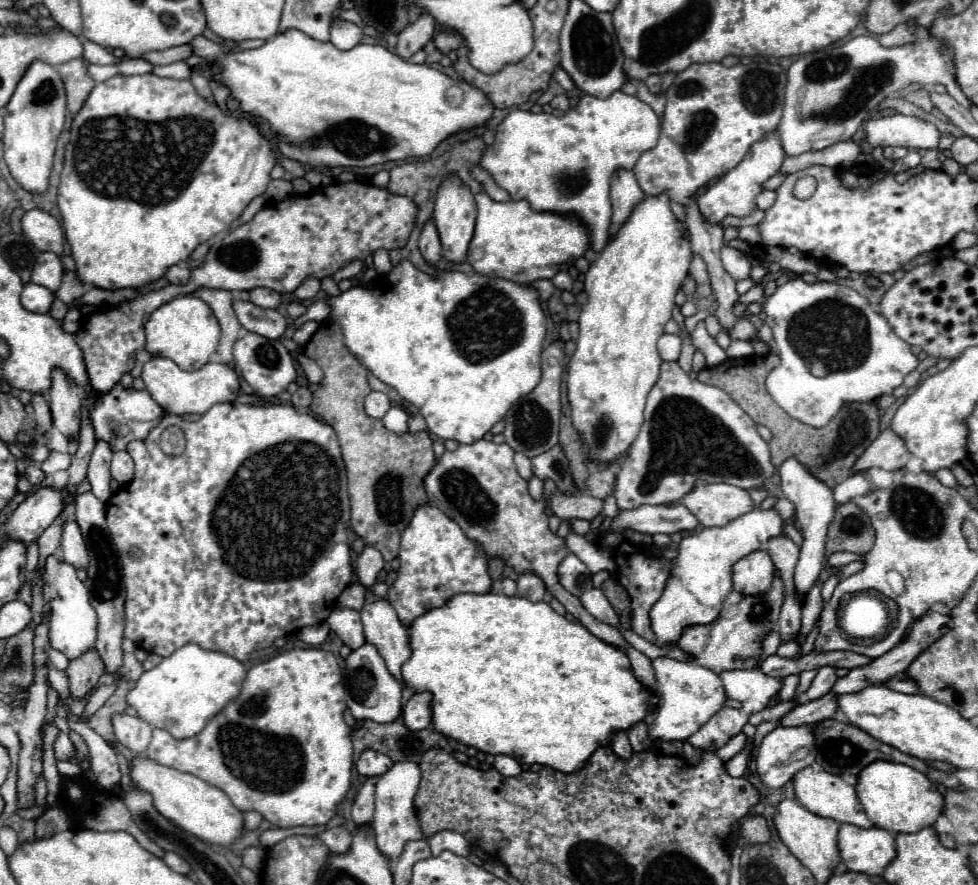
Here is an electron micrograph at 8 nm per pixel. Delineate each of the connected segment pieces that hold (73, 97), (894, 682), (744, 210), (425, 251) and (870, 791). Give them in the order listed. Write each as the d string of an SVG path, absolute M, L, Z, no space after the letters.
M81 58L57 66L57 72L61 74L61 80L67 90L67 108L71 114L77 114L85 104L89 92L93 90L95 80L87 74L87 64Z
M889 678L885 682L889 688L897 690L897 692L903 692L903 694L915 694L917 692L917 686L911 682L911 680L899 680L899 678Z
M771 130L767 132L761 140L757 140L745 154L745 158L733 168L729 170L725 176L721 176L713 186L709 186L697 200L699 208L701 208L701 214L709 220L709 222L715 222L719 224L727 214L733 214L733 216L747 216L751 214L757 206L753 204L757 192L761 192L761 184L775 176L781 168L781 162L785 158L785 152L781 148L781 140L779 140L779 132L777 130Z
M427 220L427 224L421 230L419 250L429 264L435 264L441 258L441 242L439 242L439 234L433 220Z
M875 760L859 772L855 786L857 798L863 804L867 818L885 830L899 832L919 832L925 826L935 824L937 816L943 810L943 796L937 792L935 784L915 768L905 764L895 764L887 760Z

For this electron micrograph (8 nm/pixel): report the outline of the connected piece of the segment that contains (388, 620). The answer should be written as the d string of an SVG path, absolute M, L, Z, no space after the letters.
M371 590L365 594L361 622L365 638L377 646L389 672L401 680L401 664L409 658L407 626L403 626L393 606L385 598L371 594Z

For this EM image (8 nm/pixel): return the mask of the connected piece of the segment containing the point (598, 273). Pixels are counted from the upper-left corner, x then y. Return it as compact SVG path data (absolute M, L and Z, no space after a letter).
M661 192L657 196L645 196L641 202L635 204L631 216L627 218L627 222L623 222L619 226L619 230L611 236L611 240L605 244L605 248L597 254L597 258L591 262L587 274L585 274L585 292L589 296L587 304L581 310L579 316L579 340L577 340L577 350L569 360L569 368L567 368L567 396L569 396L569 404L571 404L571 420L573 426L577 428L581 440L585 442L587 448L587 458L589 460L599 460L599 462L613 462L615 458L619 458L621 454L625 454L629 450L629 446L633 444L633 440L637 438L637 432L643 424L643 410L645 410L645 400L649 394L649 388L653 388L653 384L657 382L659 376L659 366L661 366L661 356L657 352L657 340L663 334L663 326L671 320L671 310L675 304L675 294L681 286L681 282L687 276L689 270L689 260L691 260L691 246L687 236L687 228L683 222L679 222L675 218L675 214L671 212L671 202L667 192Z

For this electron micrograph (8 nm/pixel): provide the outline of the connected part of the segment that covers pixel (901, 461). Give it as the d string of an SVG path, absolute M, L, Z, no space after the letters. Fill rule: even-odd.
M885 428L877 440L865 450L861 460L857 460L855 470L869 470L873 466L883 470L899 470L905 468L907 460L911 458L909 450L905 448L905 442L901 436L897 436L891 428Z

